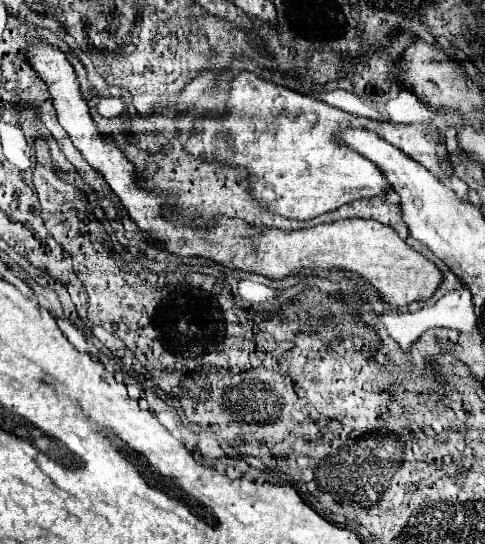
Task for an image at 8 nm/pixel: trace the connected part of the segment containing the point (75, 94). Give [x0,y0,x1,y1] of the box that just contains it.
[29,40,443,308]

